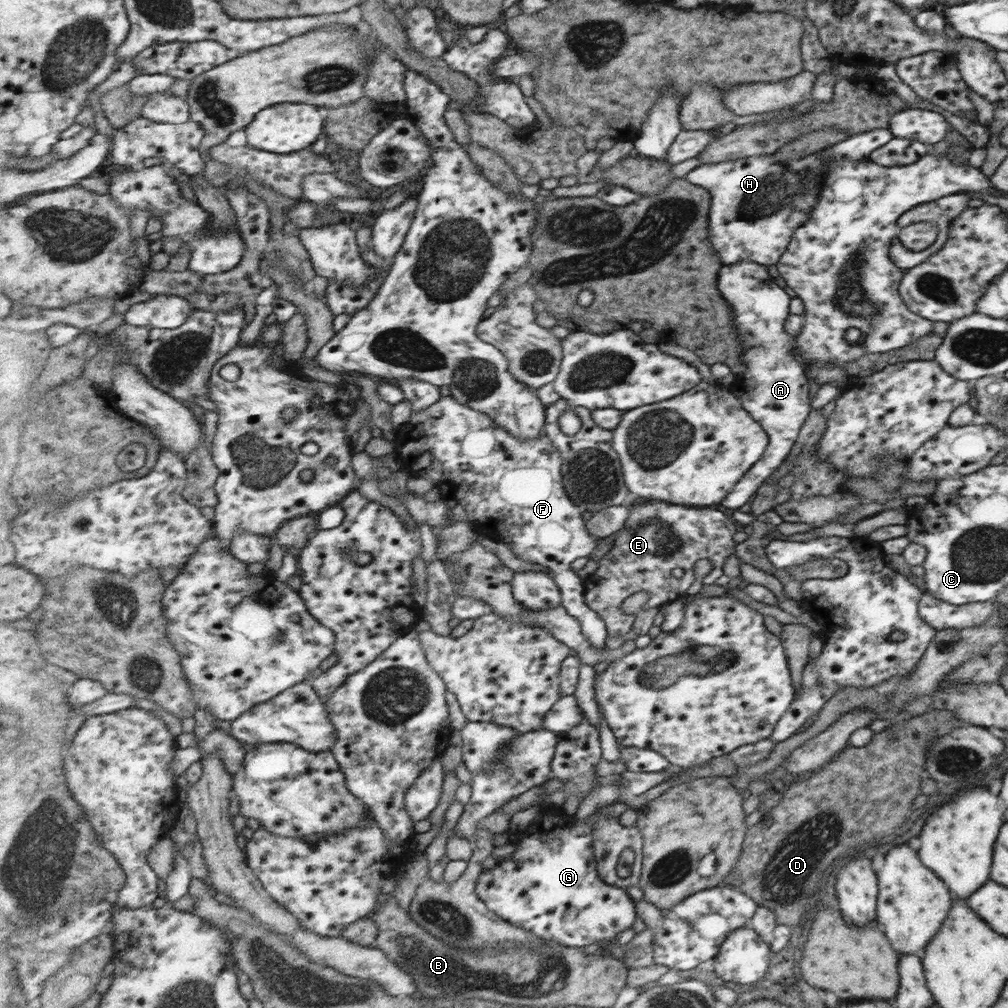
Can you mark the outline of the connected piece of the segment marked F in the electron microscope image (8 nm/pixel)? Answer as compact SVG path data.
M449 395L449 396L447 396L447 397L444 397L444 398L441 398L441 400L439 400L439 402L437 402L437 404L435 404L435 405L433 405L433 406L431 406L431 407L429 407L429 408L427 408L427 410L422 410L422 411L421 411L421 412L415 412L415 413L412 413L412 414L411 414L411 417L410 417L410 418L409 418L409 421L408 421L408 422L406 422L406 423L404 423L404 424L402 424L402 426L401 426L401 427L398 427L398 428L397 428L397 429L396 429L396 430L395 430L395 431L393 431L393 432L391 432L391 434L392 434L392 435L393 435L393 436L394 436L394 438L395 438L395 439L396 439L396 440L397 440L397 442L398 442L398 444L399 444L399 446L398 446L398 447L397 447L397 451L396 451L396 454L397 454L397 458L399 458L399 459L400 459L400 461L401 461L401 466L402 466L402 467L401 467L401 468L402 468L402 469L403 469L403 470L405 470L405 471L407 471L407 472L408 472L408 473L409 473L409 474L410 474L410 476L411 476L411 477L412 477L412 476L423 476L423 477L425 477L425 478L429 478L429 479L430 479L430 480L431 480L431 481L432 481L432 482L433 482L433 484L435 484L435 485L434 485L434 486L437 486L437 487L439 487L439 488L440 488L440 493L441 493L441 496L442 496L442 500L443 500L443 501L445 501L445 502L446 502L446 503L447 503L447 504L448 504L448 505L449 505L449 506L450 506L450 507L451 507L451 508L452 508L452 511L453 511L453 512L454 512L454 514L452 514L452 522L450 522L450 524L444 524L444 526L433 526L433 534L434 534L434 537L435 537L435 539L436 539L436 543L437 543L437 546L438 546L438 545L439 545L439 543L440 543L440 541L441 541L441 540L440 540L440 538L439 538L439 532L441 532L441 529L442 529L442 528L443 528L443 527L445 527L445 526L449 526L449 525L455 525L455 524L458 524L458 522L459 522L459 521L460 521L460 520L463 520L463 521L466 521L466 522L467 522L467 523L469 523L469 524L471 524L471 526L472 526L472 527L473 527L473 529L474 529L474 530L476 530L476 531L477 531L477 532L478 532L478 533L479 533L479 534L486 534L486 535L487 535L487 536L491 536L491 538L494 538L494 539L495 539L495 540L497 540L497 541L499 541L499 542L503 542L503 543L505 543L505 544L506 544L506 545L507 545L507 546L508 546L508 547L509 547L509 548L511 548L511 549L512 549L512 550L513 550L513 552L514 552L514 553L515 553L515 554L516 554L516 555L517 555L517 556L518 556L518 557L521 557L521 558L522 558L522 559L525 559L525 560L526 560L526 561L531 561L531 562L532 562L532 563L539 563L539 564L541 564L541 565L543 565L543 566L544 566L544 567L547 567L547 568L549 568L549 570L550 570L550 573L552 573L552 575L553 575L553 577L554 577L554 579L555 579L555 580L556 580L556 583L557 583L557 584L558 584L558 585L559 585L559 588L560 588L560 589L561 589L561 592L562 592L562 605L563 605L563 606L564 606L564 607L565 607L565 608L566 608L566 609L567 609L567 610L568 610L568 613L569 613L569 614L570 614L570 615L573 615L573 616L574 616L574 617L575 617L575 618L576 618L576 619L577 619L577 620L579 620L579 622L581 622L581 624L582 624L582 631L583 631L583 634L584 634L584 635L585 635L585 636L586 636L586 638L588 638L588 641L589 641L589 642L591 642L591 644L592 644L592 645L593 645L593 646L594 646L594 647L595 647L595 648L606 648L606 647L607 647L607 642L608 642L608 637L609 637L609 634L608 634L608 630L607 630L607 627L606 627L606 624L605 624L605 621L604 621L604 620L603 620L603 619L602 619L602 616L601 616L601 615L600 615L600 614L599 614L599 613L598 613L598 612L597 612L597 611L596 611L596 610L593 610L593 609L592 609L592 608L589 608L589 606L587 606L587 603L586 603L586 602L585 602L585 586L582 586L582 585L581 585L581 581L582 581L582 579L581 579L581 578L579 578L579 576L577 576L577 575L576 575L576 574L575 574L575 572L574 572L574 570L573 570L573 569L572 569L572 564L573 564L573 562L575 562L575 561L576 561L576 560L577 560L577 559L580 559L580 558L583 558L583 557L589 557L589 556L591 556L591 554L593 554L593 552L595 552L595 550L597 550L597 546L599 546L599 544L601 544L601 540L603 540L603 539L599 539L599 538L597 538L597 537L593 537L593 534L591 534L591 533L590 533L590 532L589 532L589 529L588 529L588 526L587 526L587 525L586 525L586 520L585 520L585 519L583 519L583 516L581 516L581 513L582 513L582 511L581 511L581 510L580 510L580 509L579 509L579 508L578 508L578 506L577 506L577 505L576 505L576 503L575 503L575 502L573 502L573 501L572 501L572 499L571 499L571 498L569 498L569 495L568 495L568 494L567 494L567 491L566 491L566 488L565 488L565 485L564 485L564 473L563 473L563 472L564 472L564 470L563 470L563 459L562 459L562 456L561 456L561 451L560 451L560 450L559 450L559 449L558 449L558 448L557 448L557 447L556 447L556 446L555 446L555 445L554 445L554 444L553 444L553 442L551 442L551 439L550 439L550 438L549 438L549 437L547 437L547 436L546 436L546 435L545 435L545 434L543 434L543 435L542 435L542 436L540 436L540 438L532 438L532 440L528 440L528 438L526 438L526 440L523 440L523 439L522 439L522 438L517 438L517 437L516 437L516 436L513 436L513 435L512 435L512 434L511 434L511 433L510 433L510 432L509 432L509 431L508 431L508 430L505 430L505 429L504 429L504 428L501 428L501 427L500 427L500 426L499 426L499 425L498 425L498 424L497 424L497 423L496 423L496 422L495 422L495 421L494 421L494 420L493 420L493 419L492 419L492 418L491 418L491 417L490 417L490 416L489 416L489 415L488 415L488 414L485 414L485 413L484 413L484 412L481 412L481 411L479 411L479 410L473 410L473 409L469 409L469 406L465 406L465 405L463 405L463 404L459 404L459 402L457 402L457 400L455 400L455 398L452 398L452 397L451 397L451 396L450 396L450 395Z

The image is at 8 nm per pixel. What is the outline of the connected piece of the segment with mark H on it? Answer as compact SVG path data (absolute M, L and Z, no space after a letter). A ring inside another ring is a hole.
M873 129L853 134L833 146L787 162L775 162L772 154L757 154L755 157L700 164L683 178L712 194L708 243L721 264L731 266L739 262L755 262L771 266L776 265L784 254L792 232L808 219L817 200L826 164L841 158L853 162L867 161L875 150L893 137L888 129Z

